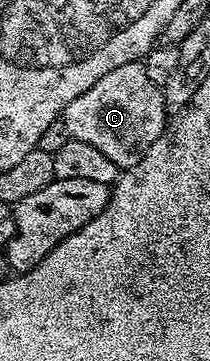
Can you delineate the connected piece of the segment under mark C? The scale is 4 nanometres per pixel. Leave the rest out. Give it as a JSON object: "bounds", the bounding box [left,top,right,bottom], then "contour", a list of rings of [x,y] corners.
{"bounds":[63,62,167,169],"contour":[[[144,62],[119,65],[107,77],[99,77],[87,93],[79,93],[63,112],[63,122],[70,139],[87,141],[99,153],[115,161],[118,169],[135,165],[165,131],[167,112],[162,88],[147,77]]]}

